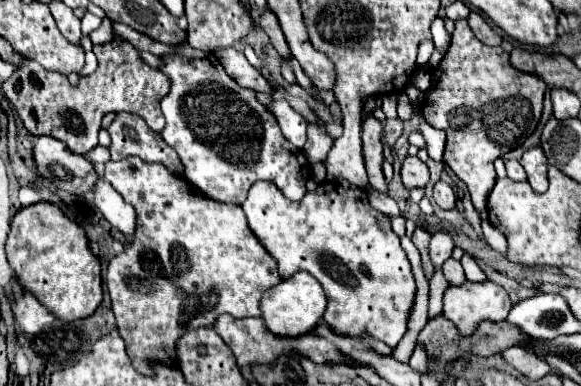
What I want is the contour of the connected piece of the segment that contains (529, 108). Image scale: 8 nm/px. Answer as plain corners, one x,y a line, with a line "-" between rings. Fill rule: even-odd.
455,20
449,52
433,70
421,112
433,128
447,132
443,162
467,184
481,220
487,220
487,196
497,178
493,176
493,160
523,144
535,130
545,90
543,78
513,68
501,46
485,46
475,38
467,20

